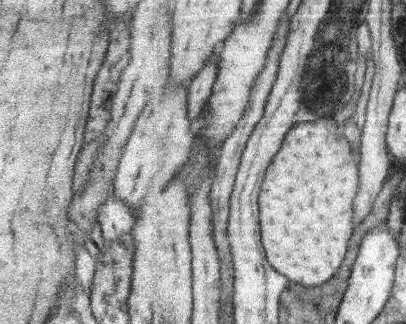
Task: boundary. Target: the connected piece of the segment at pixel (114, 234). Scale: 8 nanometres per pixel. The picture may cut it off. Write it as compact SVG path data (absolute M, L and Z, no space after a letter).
M112 196L103 204L98 213L98 222L101 224L101 236L103 240L113 242L122 234L129 234L135 226L136 218L131 214L126 205L123 205L115 196Z

